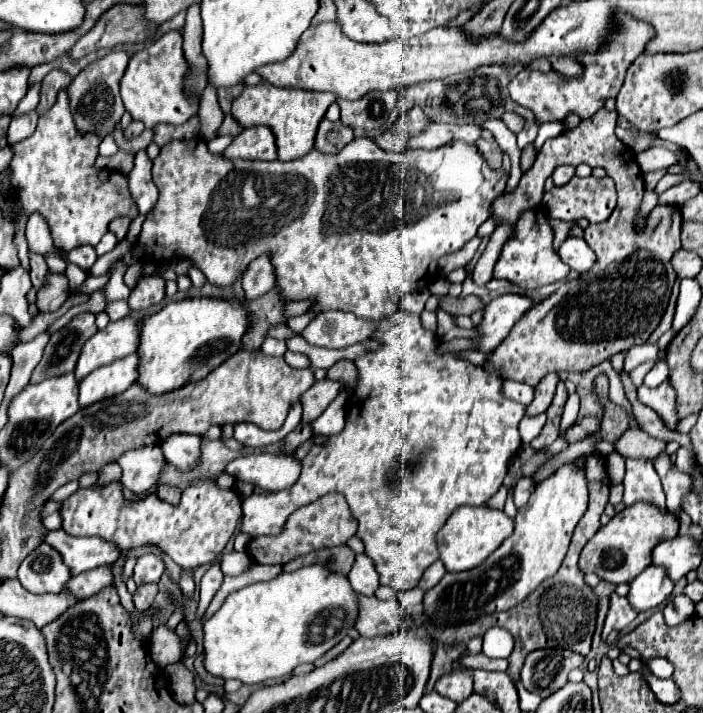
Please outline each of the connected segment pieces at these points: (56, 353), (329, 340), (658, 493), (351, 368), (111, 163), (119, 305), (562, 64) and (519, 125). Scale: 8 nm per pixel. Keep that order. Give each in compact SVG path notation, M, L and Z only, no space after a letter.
M94 313L76 315L66 327L62 327L50 337L44 349L44 357L36 365L30 383L36 383L48 377L58 377L64 373L72 373L78 361L80 349L94 333L98 333Z
M324 311L310 321L310 325L302 331L302 337L316 347L344 349L370 337L374 331L376 321L366 321L344 311Z
M626 459L624 505L634 505L638 501L656 505L662 513L668 513L662 483L650 459Z
M342 359L342 361L334 363L334 365L328 369L328 375L326 375L326 377L332 379L332 381L340 381L340 383L344 383L346 387L354 389L354 387L356 387L356 381L358 381L356 365L354 365L352 361Z
M119 150L117 154L111 157L98 156L95 161L95 167L98 169L110 169L118 171L127 176L133 167L134 156Z
M112 301L106 305L106 311L110 313L110 319L116 321L116 319L122 319L128 315L128 301Z
M554 57L554 59L550 59L550 63L552 63L552 67L556 69L556 71L560 71L560 73L564 73L566 77L580 77L582 75L582 71L584 71L584 65L578 65L574 59L570 59L570 57Z
M514 111L504 113L504 115L502 115L502 121L504 121L504 123L508 125L508 129L512 129L514 133L520 133L520 131L524 129L524 125L526 125L526 119L524 119L522 115L514 113Z

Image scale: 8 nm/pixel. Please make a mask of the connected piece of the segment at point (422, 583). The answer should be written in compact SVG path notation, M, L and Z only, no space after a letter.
M438 559L436 563L432 563L432 565L424 571L422 579L418 581L418 587L420 587L422 591L428 591L430 587L434 587L434 585L442 579L444 573L446 573L446 567L444 567L444 563Z

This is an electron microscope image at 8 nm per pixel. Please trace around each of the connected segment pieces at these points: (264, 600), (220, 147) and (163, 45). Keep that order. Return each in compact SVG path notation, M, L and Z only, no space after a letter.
M308 565L298 571L282 571L276 579L246 585L226 597L222 607L204 623L204 665L222 679L240 679L254 685L266 679L280 679L300 663L314 663L328 649L340 643L354 629L360 613L358 593L344 573L332 573L326 565Z
M218 135L218 137L214 137L214 139L208 141L208 149L210 149L212 153L222 153L230 143L232 143L232 137L222 137L222 135Z
M170 31L158 41L146 45L142 51L130 57L124 77L120 79L120 93L126 111L134 121L142 121L148 129L156 123L182 125L198 113L198 99L188 97L182 91L182 77L186 75L186 59L182 55L182 33Z

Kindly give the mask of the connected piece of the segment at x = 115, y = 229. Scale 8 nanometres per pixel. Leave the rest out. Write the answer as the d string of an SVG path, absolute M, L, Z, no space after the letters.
M120 217L120 219L114 219L112 225L110 225L110 231L118 235L118 241L124 239L126 231L128 231L128 225L130 225L130 219L128 217Z

